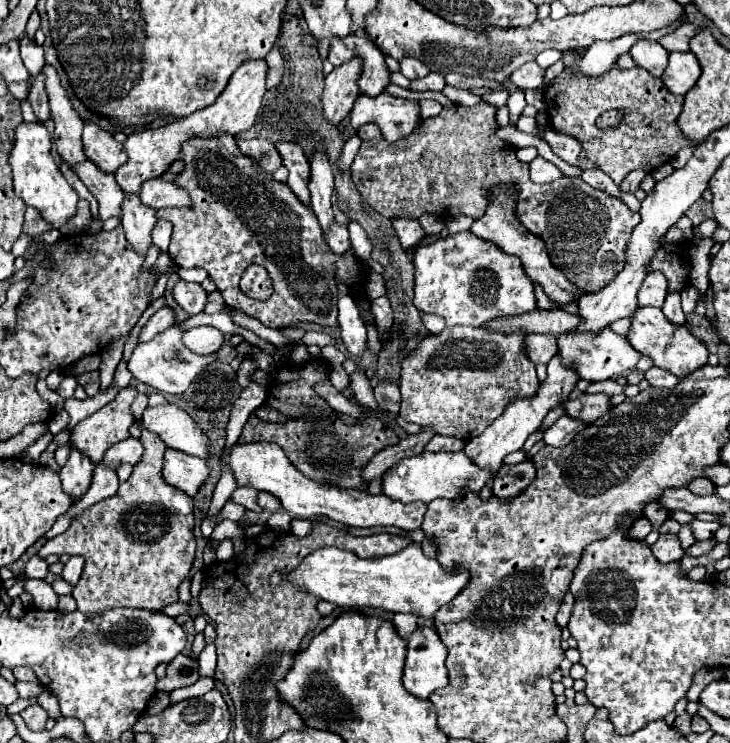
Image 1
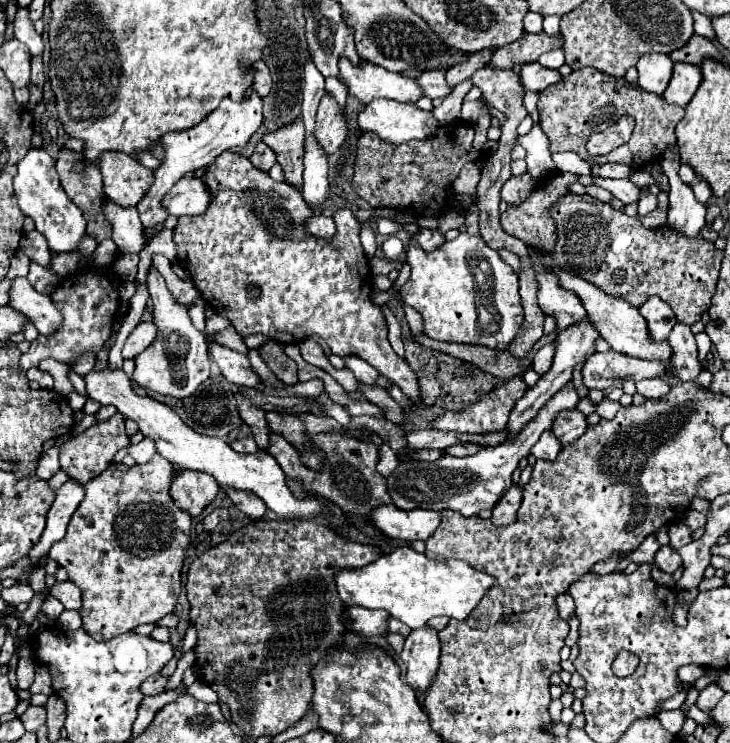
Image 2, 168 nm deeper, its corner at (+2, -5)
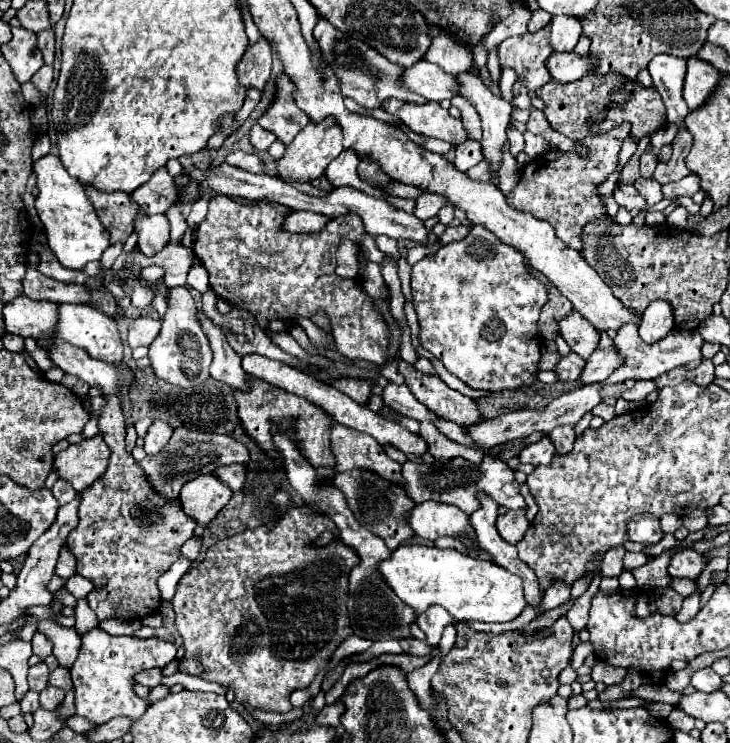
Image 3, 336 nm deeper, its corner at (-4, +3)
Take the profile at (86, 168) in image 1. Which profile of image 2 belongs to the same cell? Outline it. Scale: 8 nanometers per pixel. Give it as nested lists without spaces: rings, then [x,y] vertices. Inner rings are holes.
[[[107,200],[103,208],[107,220],[113,224],[113,242],[119,250],[139,254],[145,246],[145,236],[137,208],[121,208],[111,200]]]

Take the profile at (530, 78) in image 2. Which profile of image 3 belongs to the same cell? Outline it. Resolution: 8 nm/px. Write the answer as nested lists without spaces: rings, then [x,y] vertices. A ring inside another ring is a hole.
[[[553,52],[547,60],[547,70],[555,82],[573,82],[591,74],[591,60],[589,56],[579,58],[575,52]]]

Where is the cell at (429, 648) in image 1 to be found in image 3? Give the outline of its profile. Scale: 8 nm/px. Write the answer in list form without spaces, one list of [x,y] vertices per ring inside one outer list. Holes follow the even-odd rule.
[[[431,606],[431,610],[423,612],[417,616],[417,624],[419,628],[425,632],[425,640],[435,648],[441,640],[441,634],[443,634],[443,628],[447,624],[451,624],[453,618],[447,614],[447,610],[439,608],[439,606]]]

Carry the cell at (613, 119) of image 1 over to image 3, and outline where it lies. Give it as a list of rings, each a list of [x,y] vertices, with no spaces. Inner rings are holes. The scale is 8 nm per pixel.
[[[623,122],[607,134],[583,138],[581,144],[589,148],[589,160],[583,160],[575,152],[559,152],[559,150],[549,150],[533,158],[523,168],[517,188],[507,196],[507,204],[519,212],[527,212],[539,220],[549,222],[555,228],[557,238],[561,238],[573,250],[581,250],[579,236],[583,224],[595,220],[597,216],[607,214],[605,204],[597,196],[597,184],[603,182],[617,168],[619,150],[629,132],[631,132],[629,122]]]

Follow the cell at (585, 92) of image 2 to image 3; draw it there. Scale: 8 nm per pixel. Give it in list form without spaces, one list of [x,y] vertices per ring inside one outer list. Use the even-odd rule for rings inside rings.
[[[587,74],[581,80],[559,84],[555,80],[547,82],[535,92],[545,102],[545,118],[551,128],[565,134],[571,140],[583,140],[591,134],[609,132],[621,122],[631,122],[631,136],[639,141],[647,134],[657,132],[665,124],[665,106],[659,92],[651,86],[643,86],[637,80],[623,78],[621,74]]]

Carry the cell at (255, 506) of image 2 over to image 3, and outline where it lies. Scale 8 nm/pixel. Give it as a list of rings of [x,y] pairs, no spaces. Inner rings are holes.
[[[229,464],[229,466],[221,466],[215,470],[217,478],[227,484],[233,492],[235,490],[243,490],[245,480],[247,480],[247,468],[243,464]]]

